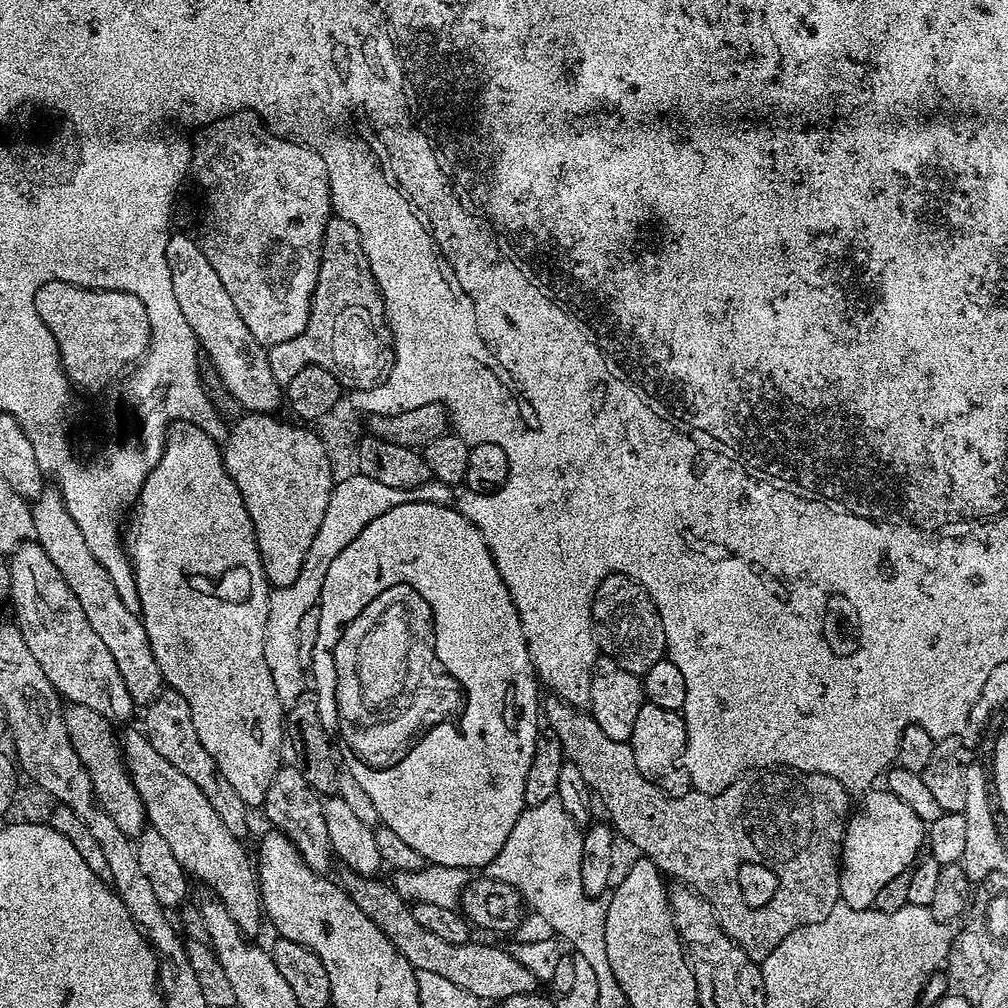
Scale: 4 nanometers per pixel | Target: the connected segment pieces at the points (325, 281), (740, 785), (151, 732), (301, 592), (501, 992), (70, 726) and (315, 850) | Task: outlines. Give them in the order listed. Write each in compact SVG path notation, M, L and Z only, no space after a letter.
M333 215L328 221L318 266L318 282L314 286L310 318L306 322L306 330L290 342L278 342L267 349L270 362L270 374L281 386L287 386L290 378L297 376L306 366L322 366L330 370L342 381L348 390L373 388L380 383L392 368L392 329L388 327L388 315L384 312L384 299L378 290L378 282L370 270L370 262L366 258L366 250L362 250L362 238L358 230L354 230L354 222L346 222L346 218Z
M549 695L547 699L542 704L542 716L547 727L552 728L558 734L567 763L578 766L578 770L582 770L582 778L588 784L589 793L595 797L598 804L598 799L600 799L601 806L608 811L607 823L612 825L617 837L621 841L629 840L640 851L637 853L641 857L652 860L654 866L660 869L661 873L670 878L673 876L676 882L679 882L683 887L692 889L706 902L710 902L724 933L738 947L746 950L750 959L763 962L770 954L770 950L774 950L774 946L778 946L778 942L782 942L782 938L786 938L786 934L790 934L802 926L822 922L826 918L826 914L830 914L830 910L834 910L834 906L841 903L840 851L844 845L844 831L850 815L850 804L848 808L850 794L842 786L842 782L838 782L838 778L830 778L826 774L818 774L817 772L777 770L775 767L769 766L767 768L754 768L750 772L745 772L731 786L718 794L706 794L693 790L684 796L668 796L662 790L654 787L646 778L642 778L642 774L638 774L638 766L634 766L631 743L614 742L614 738L609 738L602 730L602 726L598 726L598 722L594 722L594 718L587 711L575 708L572 704L567 704L565 700L559 700L554 695Z
M165 687L153 698L152 703L147 705L145 712L148 713L144 716L142 728L154 750L158 750L158 754L162 754L162 758L166 758L170 766L182 770L182 774L186 774L186 778L190 778L190 782L194 782L194 786L198 786L198 790L206 794L210 806L214 806L218 818L226 822L228 829L235 836L243 837L248 828L249 805L244 804L242 798L238 798L234 786L230 786L230 782L226 782L224 775L216 768L214 758L206 754L206 746L198 742L198 730L194 730L194 718L190 714L186 698L182 698L182 694L178 694L172 688Z
M353 474L345 480L337 479L332 485L330 502L326 502L326 515L322 518L322 526L318 526L318 534L314 534L314 543L306 550L306 562L302 562L302 574L294 578L290 586L272 588L270 591L270 614L266 618L266 666L270 666L270 675L274 677L274 690L278 690L281 704L287 706L294 703L304 691L306 669L302 666L302 658L298 658L298 626L306 610L317 607L322 594L322 582L326 582L326 573L330 566L362 530L378 514L390 510L394 506L404 504L410 498L404 490L386 490L380 484L371 483L367 476Z
M345 871L344 877L339 877L338 883L344 889L344 893L390 938L390 942L410 962L410 966L416 971L425 971L427 973L438 974L439 977L445 977L447 981L454 982L464 991L470 991L479 998L480 1001L503 1002L514 994L535 993L538 988L538 981L522 962L518 962L511 951L504 948L495 948L492 944L475 944L469 942L466 944L455 944L454 942L445 942L438 938L432 931L426 930L412 913L412 904L401 898L396 893L395 887L391 883L383 884L380 878L371 876L360 876L356 872Z
M79 706L65 707L64 717L70 742L78 758L82 758L82 762L88 767L96 799L104 805L104 809L112 815L114 822L118 822L118 826L127 836L139 837L146 827L144 804L140 800L138 790L132 784L131 776L126 771L125 753L122 751L121 741L112 733L113 721L107 720L105 716L94 710Z
M282 766L270 781L270 790L266 790L266 798L262 805L264 816L271 827L281 832L302 854L302 858L315 872L324 874L334 863L334 853L330 842L330 833L326 830L324 817L324 800L313 790L310 782L306 782L303 771L299 767Z

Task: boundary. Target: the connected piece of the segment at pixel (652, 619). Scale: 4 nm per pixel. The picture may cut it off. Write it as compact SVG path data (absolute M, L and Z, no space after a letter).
M616 572L598 586L592 599L592 635L594 644L603 655L609 656L622 670L643 677L654 662L665 659L666 634L658 610L648 591L629 576Z

